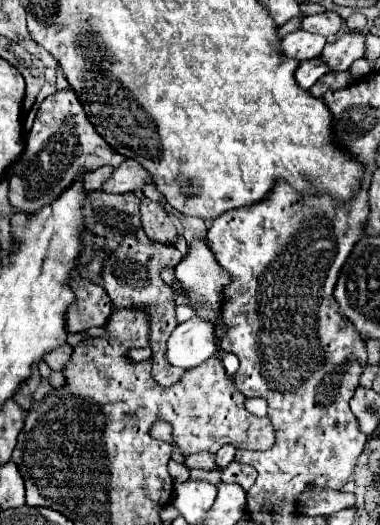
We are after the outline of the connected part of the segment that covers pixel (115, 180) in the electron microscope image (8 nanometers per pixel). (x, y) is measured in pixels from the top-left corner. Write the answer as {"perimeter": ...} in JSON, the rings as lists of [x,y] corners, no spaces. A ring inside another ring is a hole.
{"perimeter":[[[126,158],[112,174],[112,178],[102,186],[104,192],[108,194],[124,194],[124,192],[134,192],[136,188],[144,188],[146,184],[154,184],[152,176],[132,158]]]}

